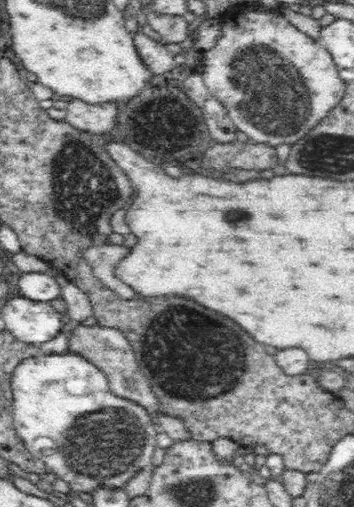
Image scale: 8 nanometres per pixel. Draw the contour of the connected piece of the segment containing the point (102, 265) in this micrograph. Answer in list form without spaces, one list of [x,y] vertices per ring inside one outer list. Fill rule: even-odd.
[[[93,244],[81,249],[81,255],[85,258],[94,277],[103,283],[110,291],[116,293],[116,297],[122,300],[133,300],[139,296],[129,288],[129,285],[118,280],[114,273],[114,266],[119,259],[125,257],[129,248],[124,245]]]

